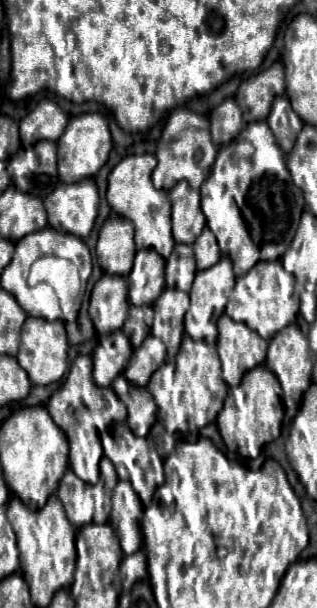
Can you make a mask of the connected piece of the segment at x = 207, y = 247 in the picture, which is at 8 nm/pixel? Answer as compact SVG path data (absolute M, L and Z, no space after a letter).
M203 228L201 236L193 244L193 250L195 250L195 260L197 260L197 270L207 270L213 264L217 264L217 260L221 258L217 240L213 232L209 232L209 228Z

